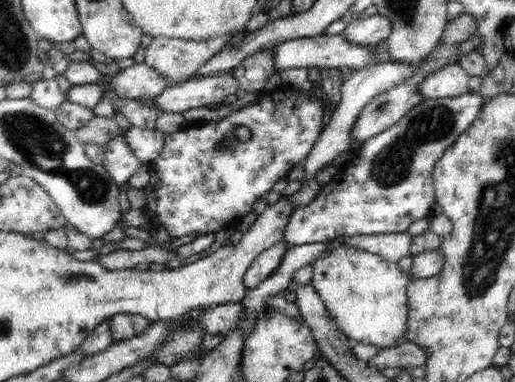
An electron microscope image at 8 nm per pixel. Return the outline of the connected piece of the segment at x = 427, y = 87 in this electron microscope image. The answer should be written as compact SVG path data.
M451 63L424 77L417 89L423 100L455 97L470 91L468 81L468 73L458 63Z

